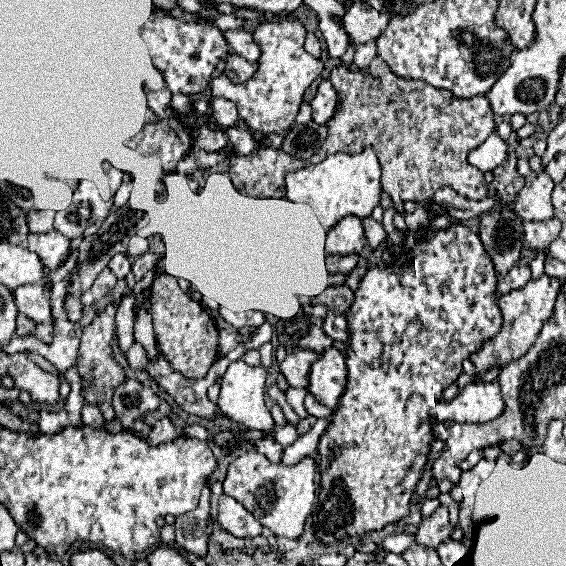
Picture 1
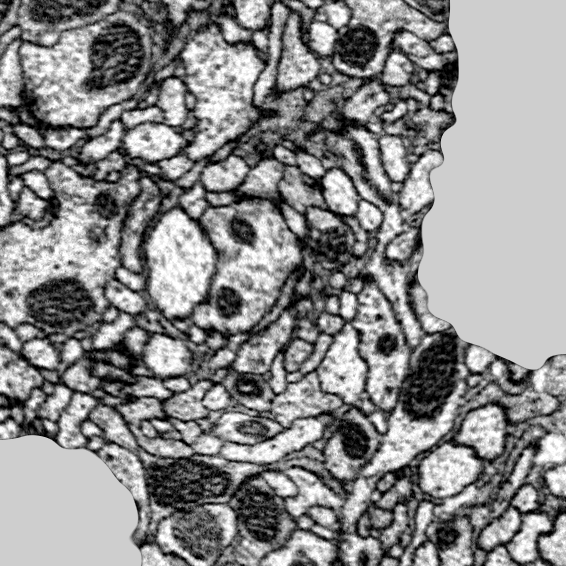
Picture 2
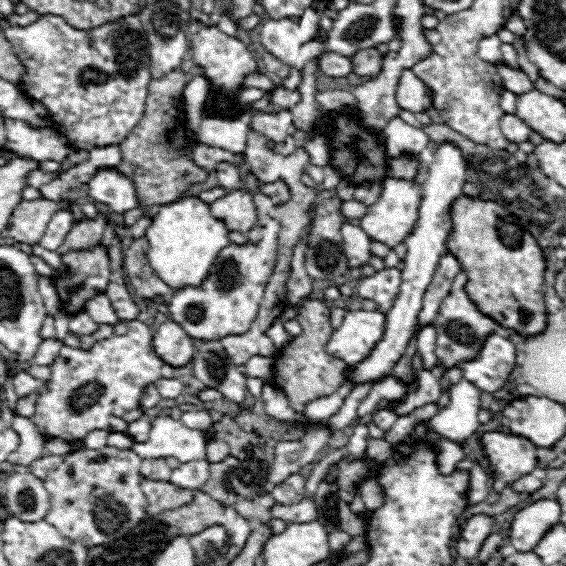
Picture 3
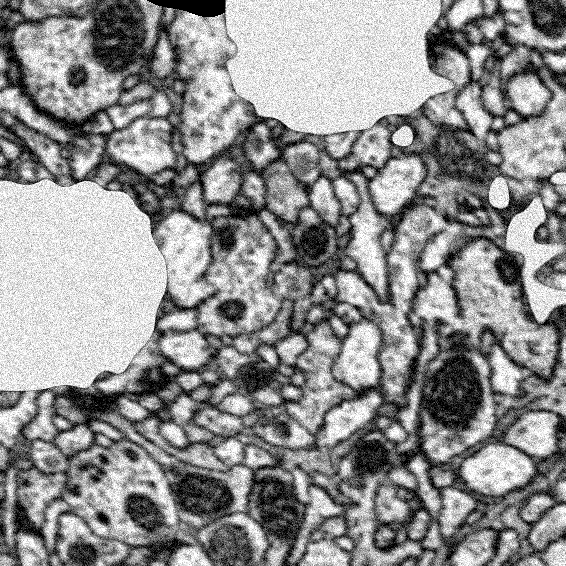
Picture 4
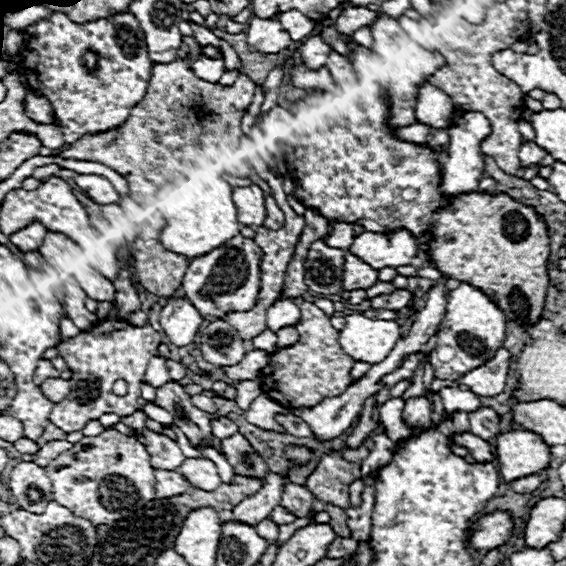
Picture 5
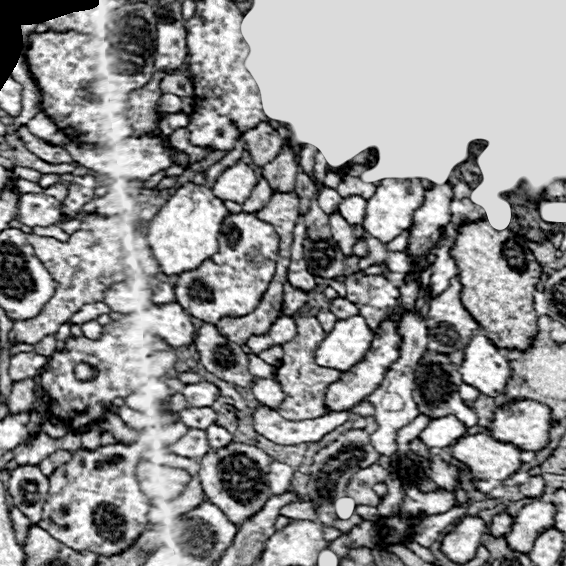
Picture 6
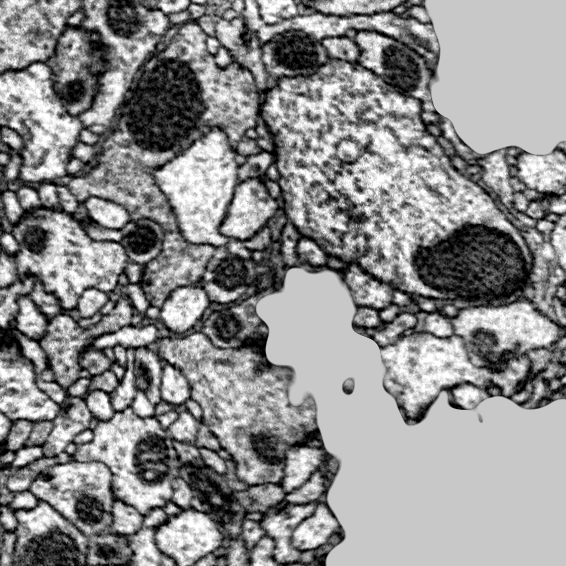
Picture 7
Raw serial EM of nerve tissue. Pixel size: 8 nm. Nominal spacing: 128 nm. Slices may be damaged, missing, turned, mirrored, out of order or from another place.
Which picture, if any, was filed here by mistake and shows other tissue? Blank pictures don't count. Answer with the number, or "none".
none

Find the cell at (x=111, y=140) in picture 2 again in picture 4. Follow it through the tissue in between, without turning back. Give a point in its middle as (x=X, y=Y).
(x=87, y=152)

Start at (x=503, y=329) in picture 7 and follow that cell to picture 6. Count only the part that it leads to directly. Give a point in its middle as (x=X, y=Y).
(x=450, y=328)

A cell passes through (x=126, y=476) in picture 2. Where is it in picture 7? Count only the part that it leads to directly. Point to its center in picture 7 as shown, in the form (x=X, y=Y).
(x=81, y=491)

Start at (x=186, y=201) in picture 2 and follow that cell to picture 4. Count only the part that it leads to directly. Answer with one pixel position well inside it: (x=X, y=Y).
(x=193, y=202)

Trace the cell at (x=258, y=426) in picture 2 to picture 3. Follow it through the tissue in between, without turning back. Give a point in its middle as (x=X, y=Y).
(x=350, y=410)

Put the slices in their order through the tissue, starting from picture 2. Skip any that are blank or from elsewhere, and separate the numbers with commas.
2, 4, 6, 3, 5, 1, 7

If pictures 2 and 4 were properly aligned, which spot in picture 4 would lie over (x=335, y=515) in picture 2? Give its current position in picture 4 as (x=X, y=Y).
(x=355, y=519)

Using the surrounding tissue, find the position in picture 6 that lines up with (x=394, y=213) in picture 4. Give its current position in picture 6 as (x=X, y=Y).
(x=406, y=222)

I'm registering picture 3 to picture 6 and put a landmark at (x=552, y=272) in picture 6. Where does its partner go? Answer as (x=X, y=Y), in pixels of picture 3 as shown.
(x=555, y=262)

